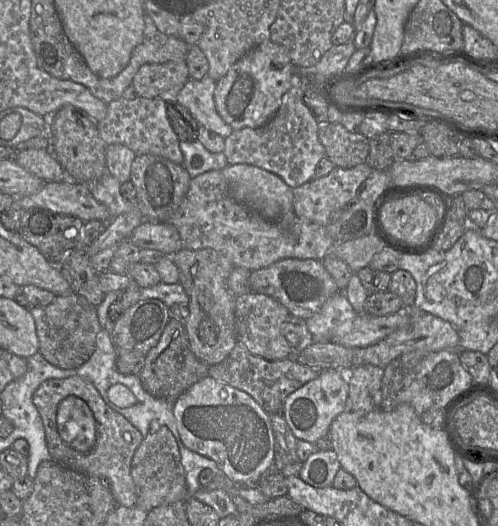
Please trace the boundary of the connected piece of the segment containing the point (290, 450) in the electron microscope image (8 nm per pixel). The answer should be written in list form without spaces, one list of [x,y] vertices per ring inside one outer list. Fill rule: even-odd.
[[[282,413],[268,414],[270,414],[275,437],[274,469],[285,477],[298,476],[303,462],[297,455],[297,438],[294,436]]]

